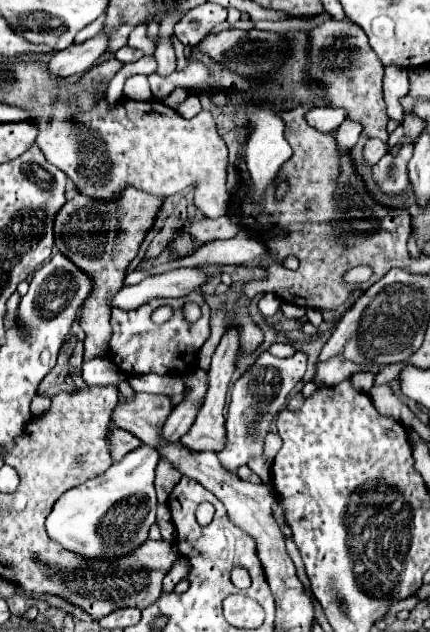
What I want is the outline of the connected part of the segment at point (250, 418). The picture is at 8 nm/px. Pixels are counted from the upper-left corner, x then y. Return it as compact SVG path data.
M268 351L258 357L258 361L236 381L232 389L232 405L228 405L228 443L222 453L218 453L222 465L228 471L236 471L240 465L246 465L250 457L262 453L264 437L270 431L274 417L286 407L286 397L294 385L304 377L306 371L306 353L298 351L290 359L278 359Z

